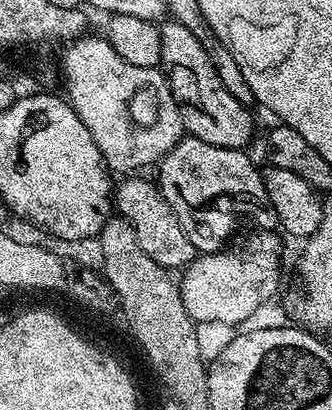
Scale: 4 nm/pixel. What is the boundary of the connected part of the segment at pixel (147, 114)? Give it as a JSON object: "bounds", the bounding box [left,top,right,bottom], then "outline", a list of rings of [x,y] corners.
{"bounds":[60,36,183,176],"outline":[[[103,36],[89,38],[78,37],[70,41],[61,58],[60,73],[63,75],[63,90],[67,95],[67,101],[74,112],[87,124],[87,132],[91,132],[91,140],[99,148],[101,155],[105,157],[105,165],[110,171],[125,176],[130,172],[141,172],[144,166],[152,167],[160,163],[166,152],[180,142],[183,137],[181,125],[181,107],[178,106],[175,96],[169,87],[168,77],[157,68],[135,68],[135,64],[127,64],[111,48],[109,41]]]}

